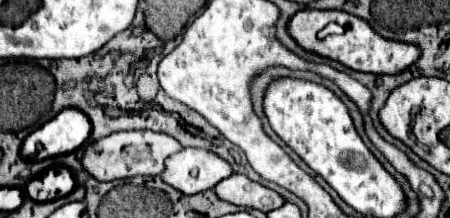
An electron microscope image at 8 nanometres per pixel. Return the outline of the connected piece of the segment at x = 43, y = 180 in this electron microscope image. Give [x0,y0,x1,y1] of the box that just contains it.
[24,166,74,202]

